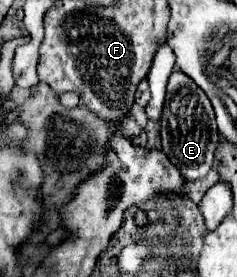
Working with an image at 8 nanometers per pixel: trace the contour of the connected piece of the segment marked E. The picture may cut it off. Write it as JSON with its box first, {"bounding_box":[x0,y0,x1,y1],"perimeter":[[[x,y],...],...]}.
{"bounding_box":[160,67,220,181],"perimeter":[[[178,67],[172,71],[168,81],[166,101],[160,119],[160,137],[162,137],[162,151],[188,181],[200,181],[208,175],[214,163],[214,151],[220,141],[216,131],[214,109],[206,93]]]}

